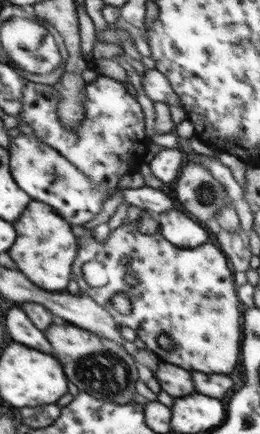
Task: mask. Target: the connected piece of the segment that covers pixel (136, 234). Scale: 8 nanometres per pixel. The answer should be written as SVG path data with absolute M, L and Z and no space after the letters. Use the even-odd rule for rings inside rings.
M130 222L126 226L119 226L111 232L104 242L97 242L93 234L85 235L85 229L79 228L78 238L82 238L80 243L79 257L76 258L76 285L79 293L90 297L96 304L106 309L107 313L114 319L118 326L128 327L136 331L136 335L146 345L147 349L158 356L161 362L178 365L188 371L202 371L202 373L232 373L238 365L238 355L240 355L240 337L242 337L242 305L236 297L236 287L234 287L234 275L228 269L227 255L224 255L218 247L212 245L212 239L198 247L179 248L170 243L160 231L152 235L144 235L135 222ZM122 257L130 257L130 262L124 264ZM88 261L100 261L108 272L108 285L96 289L84 283L82 277L82 265ZM127 273L133 273L138 283L130 287L124 278ZM116 295L126 295L132 303L132 312L122 315L112 304L112 297ZM159 335L169 335L174 347L172 351L166 351L158 345Z

